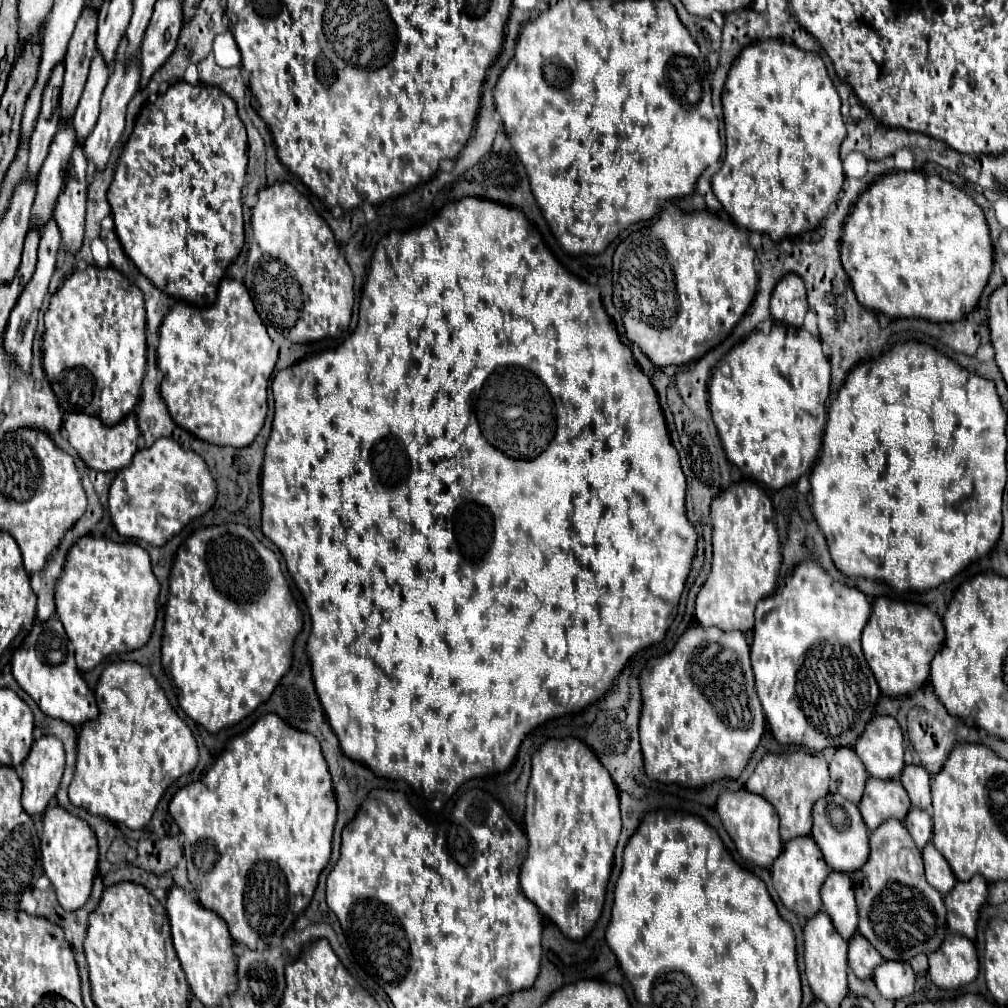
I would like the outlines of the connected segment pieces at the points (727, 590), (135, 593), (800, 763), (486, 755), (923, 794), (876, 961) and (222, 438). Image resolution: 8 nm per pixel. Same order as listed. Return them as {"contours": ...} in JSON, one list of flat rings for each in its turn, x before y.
{"contours":[[[740,481,740,483,732,485,730,489,722,491,722,495,718,495,718,499,714,499,714,503,712,503,714,561,712,561,710,575,696,597,696,619,702,627,718,627,722,631,738,629,742,633,746,633,754,627,754,607,760,599,770,597,774,593,780,563,782,563,780,539,778,539,772,517,774,517,774,507,772,507,770,497,764,493,762,487,758,487,752,481]],[[86,535,68,551,56,591,56,613,74,643,80,671,94,669,102,657,136,651,150,641,156,623,160,583,152,573,150,555,132,543,116,543]],[[798,751,798,753,786,755,784,759,782,755,768,753,756,765,754,773,746,783,746,789,750,793,764,797,776,807,780,817,780,835,784,841,790,841,794,837,810,835,812,807,818,799,828,795,828,781,830,781,828,763,822,755,810,755,810,753]],[[466,199,460,203,452,203,452,211,450,209,448,213,444,211,444,219,438,219,438,221,442,223,436,223,434,219,416,231,391,232,384,236,384,239,380,241,380,251,374,251,374,257,370,263,368,281,364,285,362,299,360,299,360,319,358,319,354,333,336,349,306,357,298,361,296,365,284,371,278,371,272,383,274,421,272,421,272,433,266,443,262,483,260,483,262,487,262,531,280,549,292,579,296,581,298,589,304,593,304,599,306,599,306,605,312,617,312,633,310,633,306,651,312,663,314,685,316,685,320,703,324,707,324,713,334,733,338,735,344,755,358,763,364,763,378,777,408,781,412,787,422,791,422,795,432,803,434,809,442,809,444,803,454,795,454,791,464,781,472,777,484,777,490,773,504,773,516,759,520,743,534,727,542,725,548,719,582,711,584,707,602,699,614,687,620,671,624,669,636,651,664,639,676,615,686,577,692,569,692,561,696,557,696,539,698,539,694,525,686,517,686,509,684,509,686,479,684,479,684,473,678,461,678,453,670,441,664,415,660,413,662,409,658,403,656,389,652,387,650,379,642,373,642,369,636,365,630,347,626,347,620,341,616,327,612,325,610,317,604,311,598,289,578,279,570,271,566,271,548,251,538,229,530,221,526,229,526,217,518,209,508,209,500,203,484,201,484,199]],[[906,765,900,775,902,785,906,787,912,807,916,809,930,809,930,773,920,765]],[[858,933,848,941,848,945,850,945,850,949,848,949,850,969,860,979,870,979,872,973,874,973,874,969,884,963,882,955,862,935,858,935]],[[226,277,222,279,216,303,210,309,198,309,190,303,176,303,170,309,170,315,166,315,162,321,158,345,158,369,162,371,160,395,168,405,170,417,198,439,212,445,230,445,242,449,248,447,262,429,268,413,266,389,276,359,278,347,268,337,266,325,256,313,248,289,244,283]]]}

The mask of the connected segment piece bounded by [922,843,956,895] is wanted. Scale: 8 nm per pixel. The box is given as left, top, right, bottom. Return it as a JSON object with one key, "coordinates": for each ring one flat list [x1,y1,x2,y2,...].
{"coordinates":[[928,843,922,851,922,857,924,857,924,869,926,869,928,883,934,885,942,895,952,891,956,877,954,877,950,865,946,863,946,859,938,853,938,849,932,843]]}

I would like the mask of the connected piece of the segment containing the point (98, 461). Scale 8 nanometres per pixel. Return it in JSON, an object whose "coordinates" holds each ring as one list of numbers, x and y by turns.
{"coordinates":[[72,413,64,421,64,429,68,433,70,445,78,451,80,459,94,471,118,471,122,467,130,465,130,459,138,451,138,425,136,425,136,415,130,413,126,415,120,423,106,427,96,415,86,415,86,413]]}

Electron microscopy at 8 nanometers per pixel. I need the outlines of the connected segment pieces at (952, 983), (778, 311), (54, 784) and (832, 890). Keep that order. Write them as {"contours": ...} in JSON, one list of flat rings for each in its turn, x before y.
{"contours":[[[948,933,942,947,928,955,930,981,940,989,958,989,978,977,978,955,970,939]],[[788,273,772,293,770,313,778,323,800,327,806,309,808,309,808,301,806,301,804,281,798,275]],[[52,735,34,741,20,777,24,781,22,807,30,815,42,815,50,805,64,773,64,747]],[[832,871,822,885,822,905,830,915,836,931,842,939,850,939,858,927,858,911,852,891,852,879,848,873]]]}

